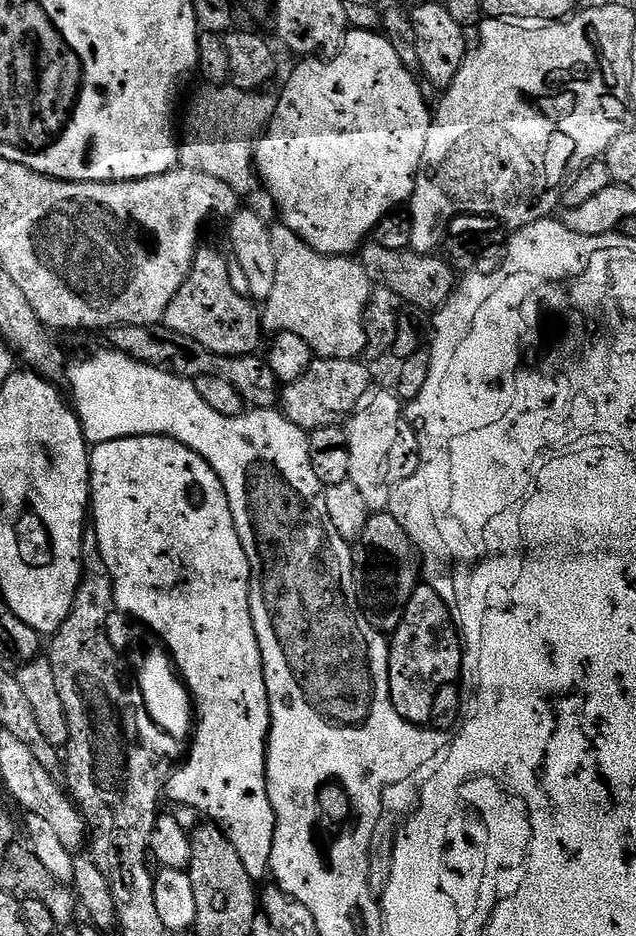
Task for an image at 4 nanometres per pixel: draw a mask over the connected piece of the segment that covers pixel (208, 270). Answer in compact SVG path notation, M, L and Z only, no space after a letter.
M197 247L190 274L166 310L166 327L172 332L186 334L186 338L194 338L194 342L198 342L206 351L219 356L255 353L262 333L261 313L241 289L241 293L236 289L230 264L228 269L227 262L214 249L204 247Z

